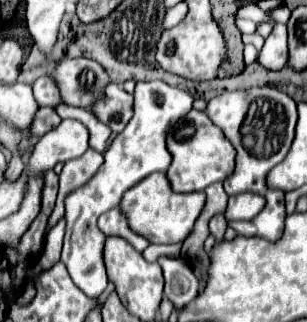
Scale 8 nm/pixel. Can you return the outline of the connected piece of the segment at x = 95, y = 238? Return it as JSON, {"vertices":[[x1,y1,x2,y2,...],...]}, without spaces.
{"vertices":[[138,81,134,87,134,117,132,121,120,131,108,149,104,151,104,163,96,171,96,175,82,187,74,189,66,195,66,237,60,261,66,265,72,281,76,287,80,287,88,297,96,299,104,293,108,285,104,261,102,261,102,249,106,235,100,233,96,227,96,219,106,213,108,209,118,207,124,191,128,191,132,185,142,181,154,171,168,169,172,157,166,149,166,135,172,125,172,121,178,121,182,115,186,115,192,109,192,95,170,87,164,81]]}

